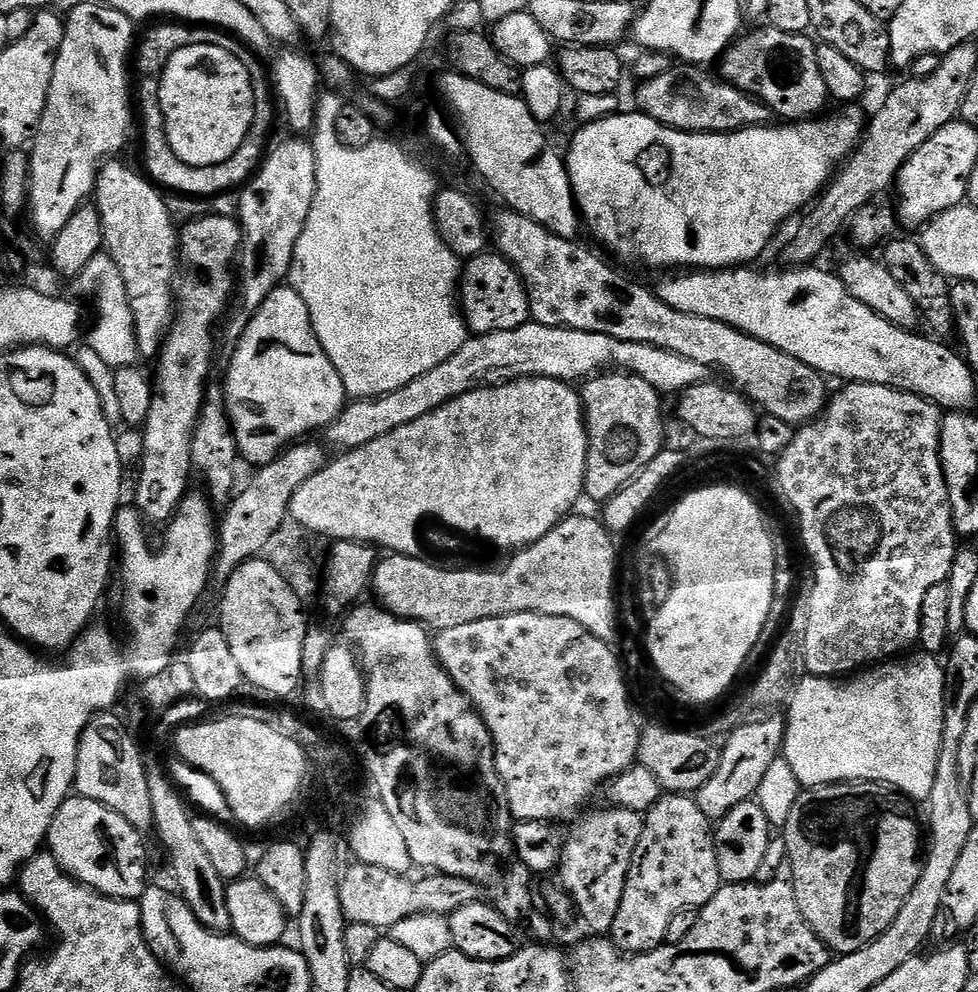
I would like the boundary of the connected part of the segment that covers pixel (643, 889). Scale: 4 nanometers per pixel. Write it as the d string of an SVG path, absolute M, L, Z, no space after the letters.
M661 795L660 801L644 816L642 838L632 855L626 890L622 894L622 906L618 906L618 914L614 918L610 933L612 943L625 954L649 952L650 949L657 948L659 944L664 943L670 918L674 918L678 910L703 908L706 902L710 902L710 898L714 898L721 883L714 821L702 814L698 802L691 795Z

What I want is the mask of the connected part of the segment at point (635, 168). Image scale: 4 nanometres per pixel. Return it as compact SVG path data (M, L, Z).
M844 106L839 110L841 112L836 112L833 116L828 116L829 114L821 115L819 118L813 118L811 120L801 120L799 122L784 122L779 126L781 128L776 128L777 126L765 126L762 128L744 128L741 132L727 132L726 134L710 134L709 132L679 132L673 128L668 128L664 124L659 124L654 118L645 116L643 112L639 110L631 110L632 112L627 112L627 110L621 110L614 116L607 116L601 120L595 120L589 124L577 127L576 137L572 140L572 145L569 146L568 152L566 151L566 163L568 166L568 177L572 183L572 195L576 198L576 207L580 209L580 219L582 221L583 227L586 232L589 232L602 247L605 248L603 251L605 253L613 252L620 260L625 260L628 264L641 264L644 268L676 268L672 270L723 270L726 268L734 268L737 266L747 265L748 260L756 260L764 252L764 247L772 240L772 235L776 232L776 227L779 224L784 224L792 215L795 214L799 208L807 209L809 205L813 203L827 189L830 181L833 179L834 173L847 161L848 157L856 151L866 127L866 116L864 120L864 112L860 106Z

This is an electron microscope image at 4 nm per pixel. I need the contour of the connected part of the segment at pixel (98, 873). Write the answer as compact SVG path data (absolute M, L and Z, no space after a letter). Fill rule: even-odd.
M72 794L62 802L58 814L54 814L54 822L50 822L46 848L64 872L87 888L116 900L139 901L150 886L144 836L141 829L102 802Z

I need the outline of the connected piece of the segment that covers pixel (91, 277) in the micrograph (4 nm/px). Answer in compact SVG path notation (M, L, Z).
M102 250L90 258L89 265L71 281L70 288L78 296L95 298L96 320L88 336L90 348L81 350L78 363L94 390L98 390L98 398L102 402L102 410L108 423L119 425L122 421L122 409L118 407L118 397L114 391L114 370L135 367L141 357L125 282L122 281L121 271L112 256Z

